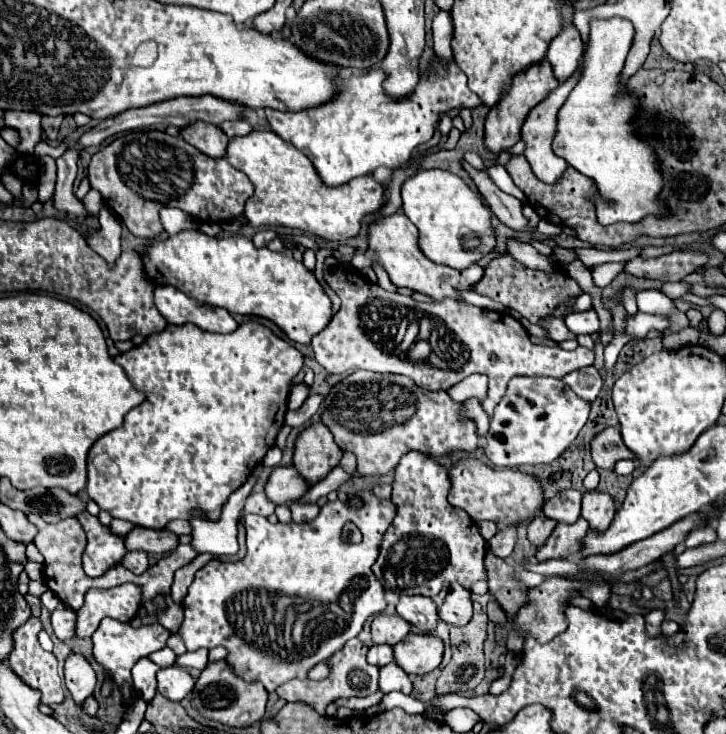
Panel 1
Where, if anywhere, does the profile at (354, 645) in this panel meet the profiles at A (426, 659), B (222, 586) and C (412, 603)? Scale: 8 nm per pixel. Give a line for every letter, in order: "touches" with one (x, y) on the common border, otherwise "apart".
A: apart
B: touches (340, 648)
C: apart

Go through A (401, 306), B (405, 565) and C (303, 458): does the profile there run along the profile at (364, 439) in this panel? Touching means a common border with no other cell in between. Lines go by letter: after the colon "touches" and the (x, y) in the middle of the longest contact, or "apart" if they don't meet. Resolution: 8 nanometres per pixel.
A: touches (405, 376)
B: touches (408, 452)
C: touches (332, 435)

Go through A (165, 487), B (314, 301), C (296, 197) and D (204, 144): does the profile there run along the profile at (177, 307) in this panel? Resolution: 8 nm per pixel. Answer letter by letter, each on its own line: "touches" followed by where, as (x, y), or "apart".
A: touches (203, 329)
B: touches (197, 299)
C: apart
D: apart

